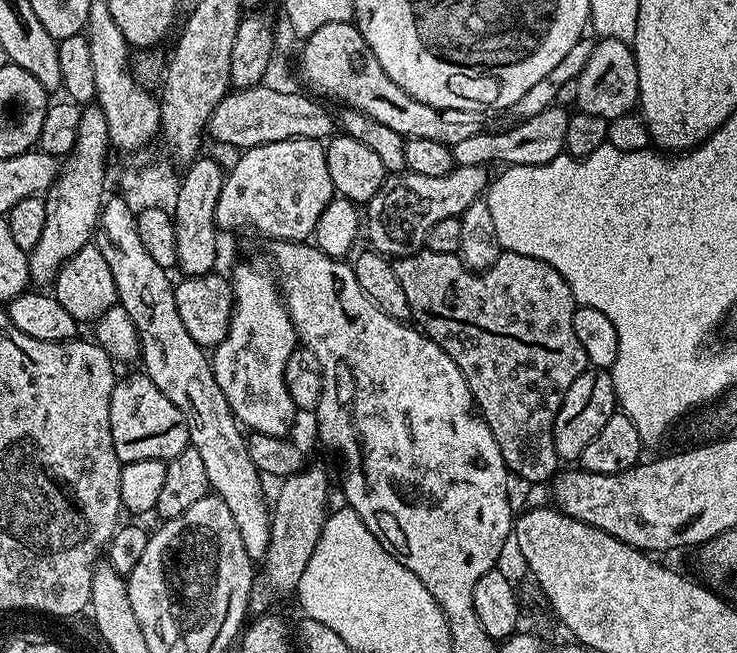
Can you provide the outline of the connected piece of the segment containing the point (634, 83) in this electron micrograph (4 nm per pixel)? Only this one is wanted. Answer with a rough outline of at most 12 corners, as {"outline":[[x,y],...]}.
{"outline":[[597,39],[575,107],[606,121],[640,98],[635,51]]}

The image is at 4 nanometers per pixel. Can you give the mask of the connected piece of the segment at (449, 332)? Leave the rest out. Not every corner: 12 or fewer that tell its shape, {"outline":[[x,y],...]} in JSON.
{"outline":[[501,251],[395,261],[412,320],[464,375],[504,465],[557,475],[589,367],[570,286]]}

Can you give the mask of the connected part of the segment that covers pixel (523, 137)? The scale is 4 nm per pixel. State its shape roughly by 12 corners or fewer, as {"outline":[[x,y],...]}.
{"outline":[[553,106],[505,132],[451,145],[457,166],[542,166],[569,113]]}

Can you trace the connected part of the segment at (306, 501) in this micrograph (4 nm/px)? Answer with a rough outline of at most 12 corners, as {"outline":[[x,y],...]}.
{"outline":[[305,466],[271,505],[248,610],[292,596],[328,518],[328,472]]}

